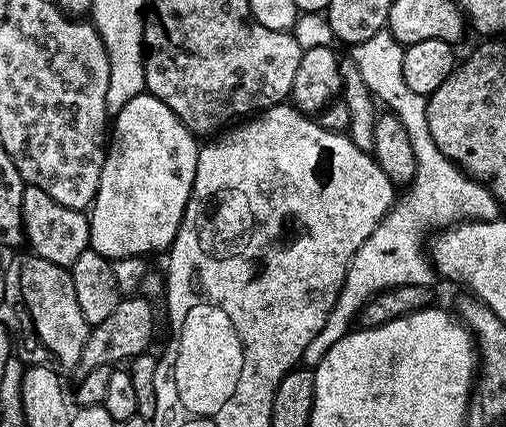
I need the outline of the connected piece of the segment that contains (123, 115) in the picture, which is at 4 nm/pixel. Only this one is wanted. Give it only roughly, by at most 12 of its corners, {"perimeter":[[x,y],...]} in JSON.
{"perimeter":[[145,93],[111,124],[88,215],[109,261],[167,252],[200,148]]}

